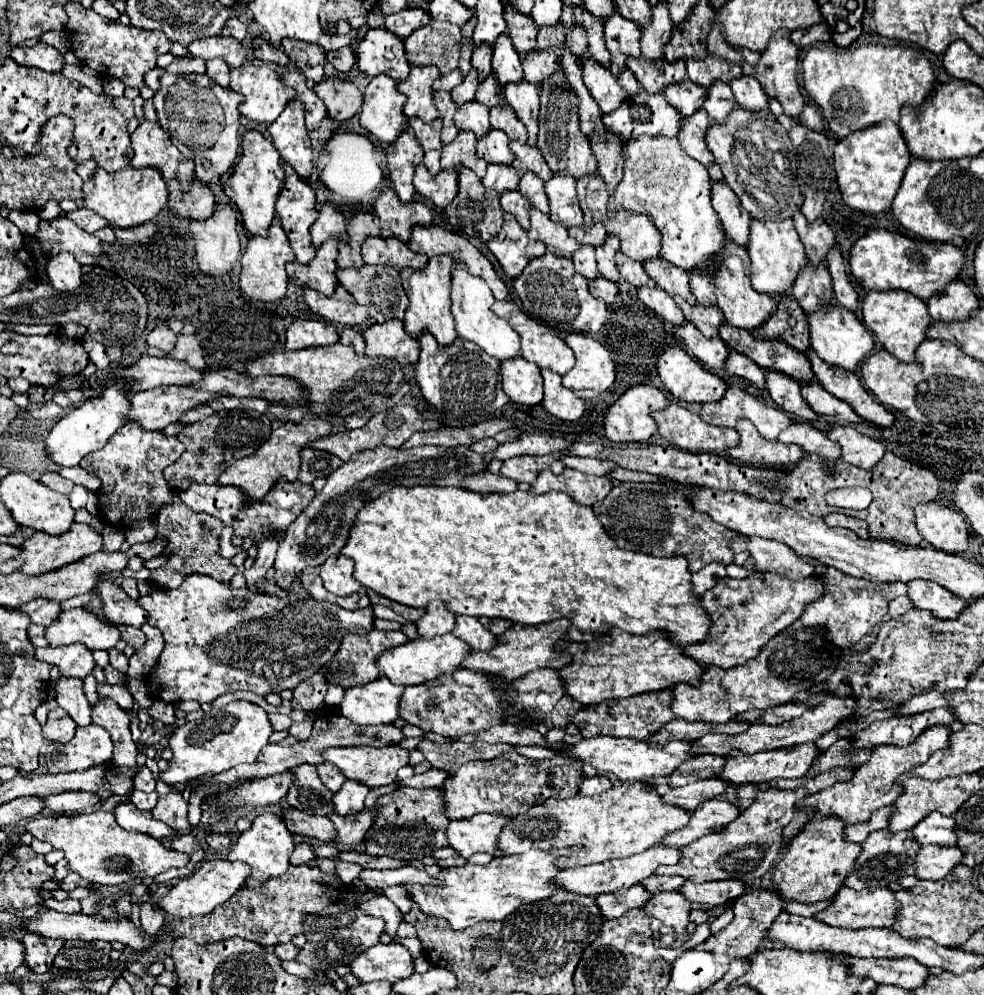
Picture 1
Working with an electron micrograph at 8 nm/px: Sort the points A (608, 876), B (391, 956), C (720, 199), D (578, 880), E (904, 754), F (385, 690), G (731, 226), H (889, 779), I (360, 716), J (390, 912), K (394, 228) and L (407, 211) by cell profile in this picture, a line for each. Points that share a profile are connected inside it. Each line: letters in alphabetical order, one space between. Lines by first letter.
A D
B
C G
E H
F I
J
K L

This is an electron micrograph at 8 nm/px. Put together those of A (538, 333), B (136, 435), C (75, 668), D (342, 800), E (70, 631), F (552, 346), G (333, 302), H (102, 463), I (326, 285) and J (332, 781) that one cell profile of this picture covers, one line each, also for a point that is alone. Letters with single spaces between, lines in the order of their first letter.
A F
B H
C
D
E
G
I
J

